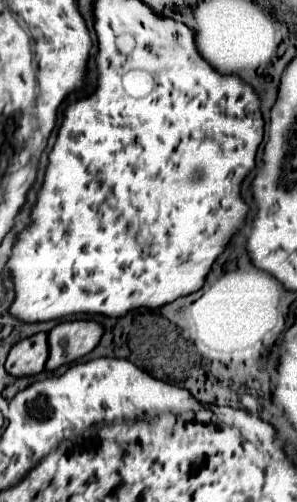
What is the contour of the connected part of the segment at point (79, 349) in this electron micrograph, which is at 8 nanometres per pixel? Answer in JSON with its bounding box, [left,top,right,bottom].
[45,320,103,372]

